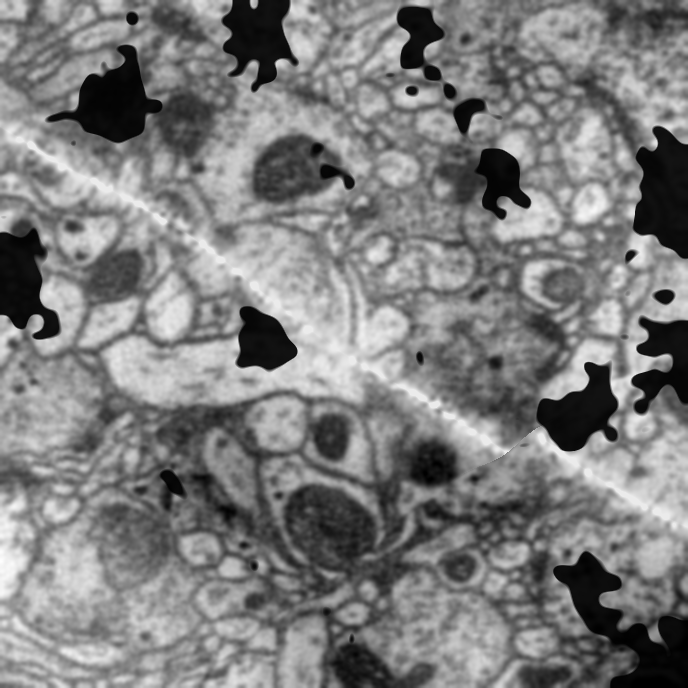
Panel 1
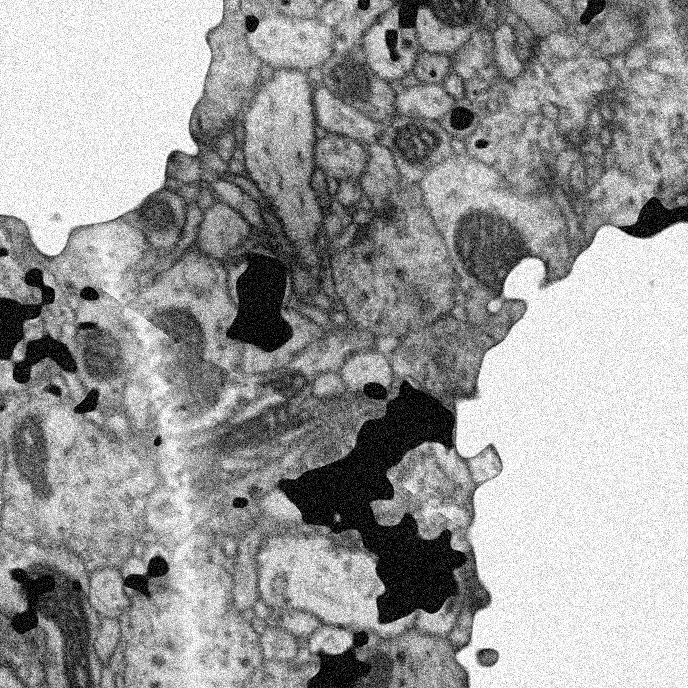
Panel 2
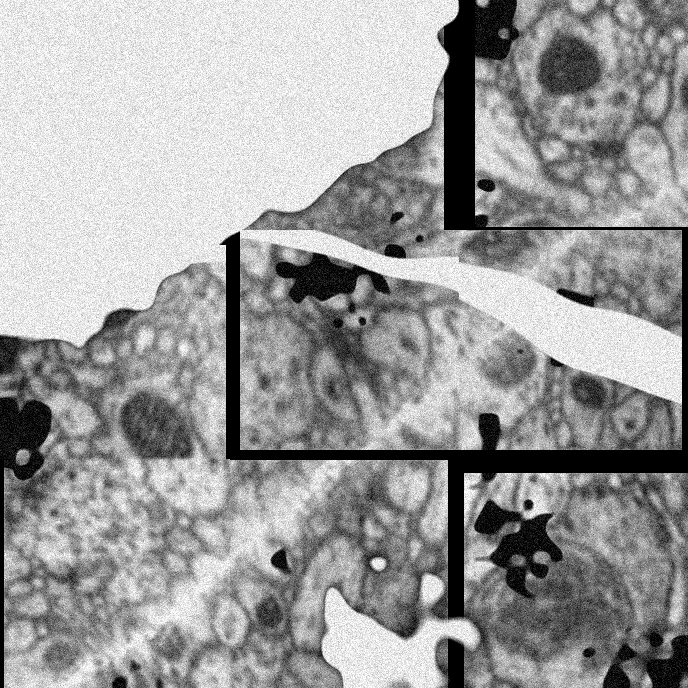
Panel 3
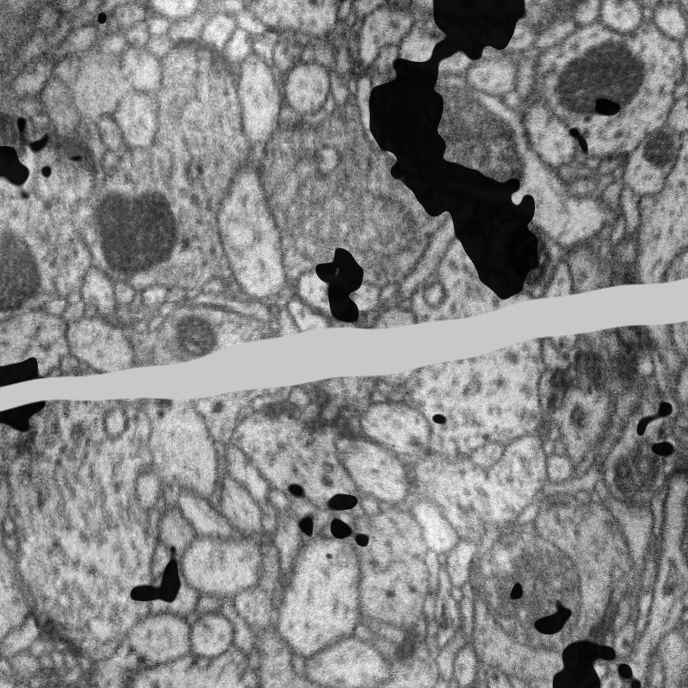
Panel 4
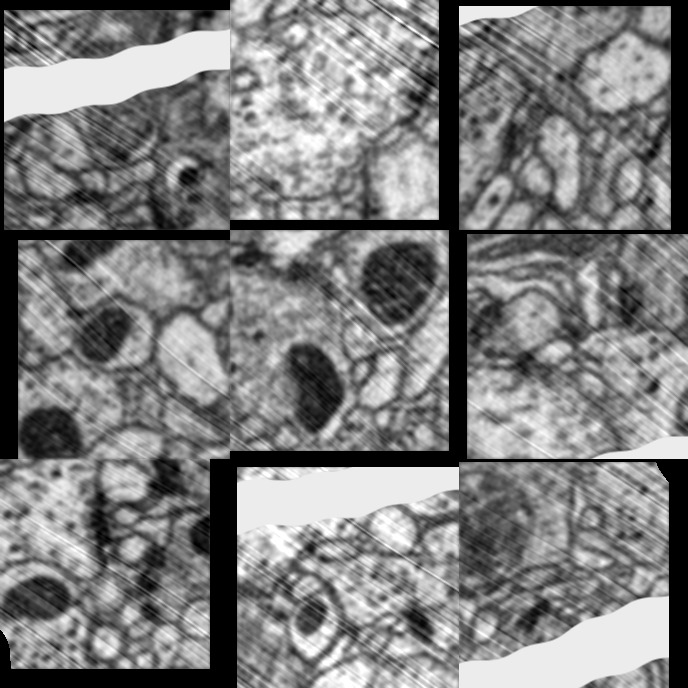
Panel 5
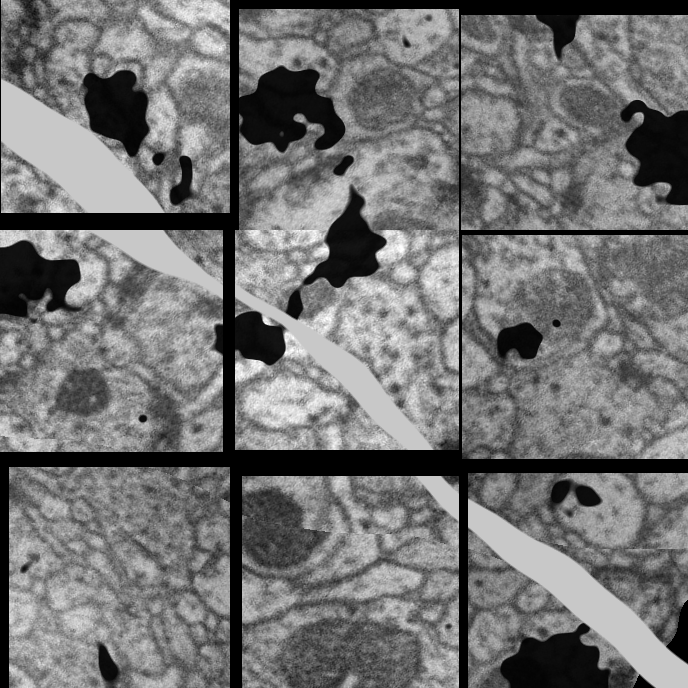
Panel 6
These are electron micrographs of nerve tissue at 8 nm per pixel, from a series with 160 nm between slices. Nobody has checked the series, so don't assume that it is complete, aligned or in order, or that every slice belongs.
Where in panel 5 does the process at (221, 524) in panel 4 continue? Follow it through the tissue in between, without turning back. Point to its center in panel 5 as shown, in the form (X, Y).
(288, 0)

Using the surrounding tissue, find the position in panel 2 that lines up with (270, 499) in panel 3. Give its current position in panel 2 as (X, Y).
(362, 198)

